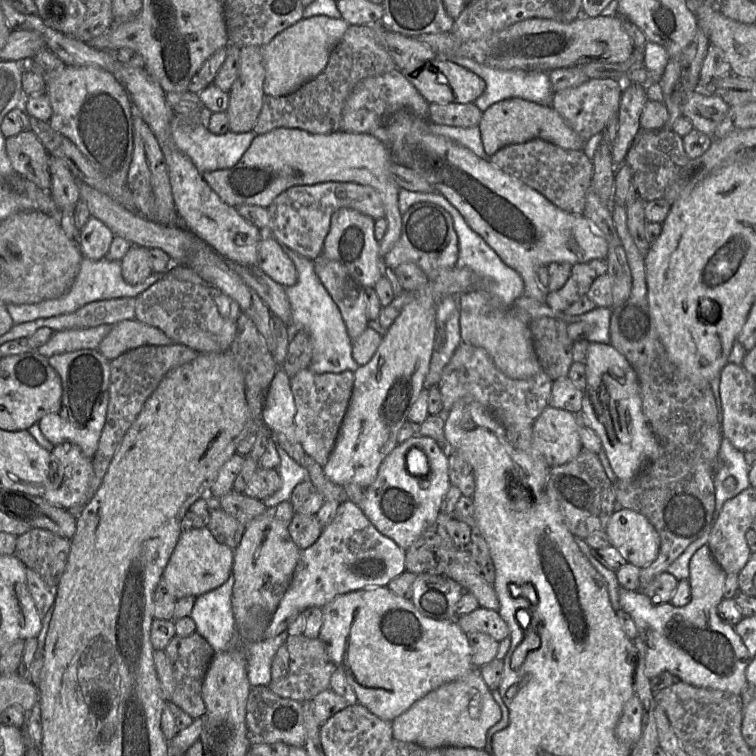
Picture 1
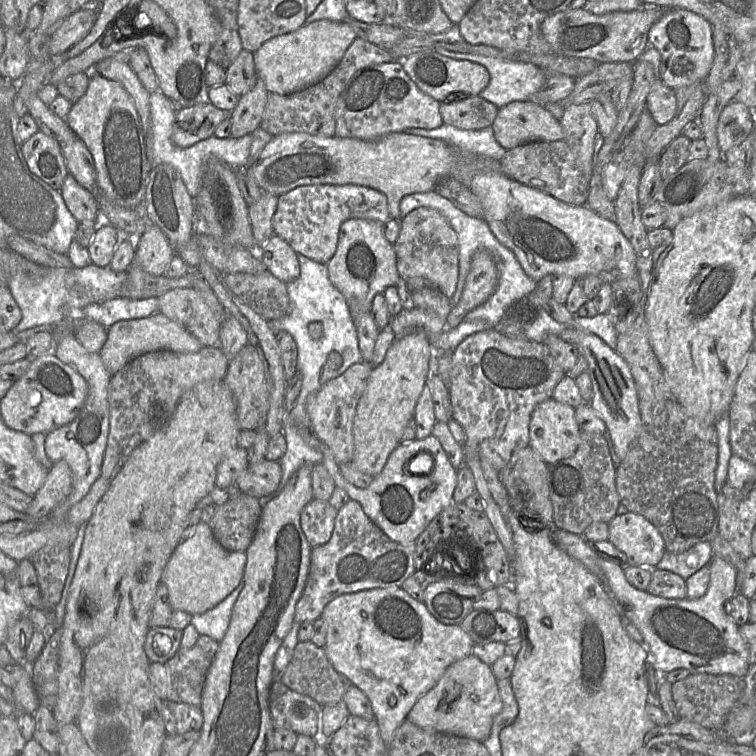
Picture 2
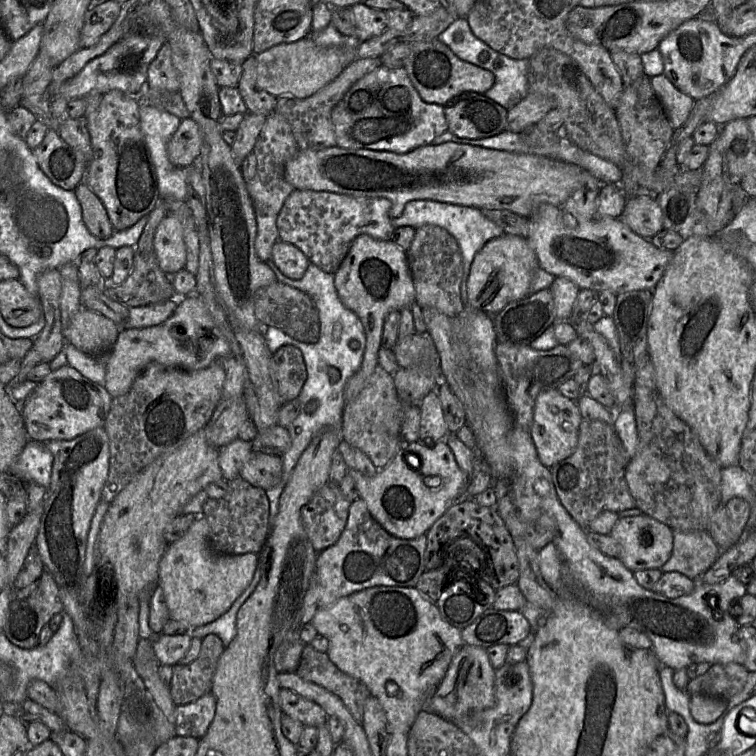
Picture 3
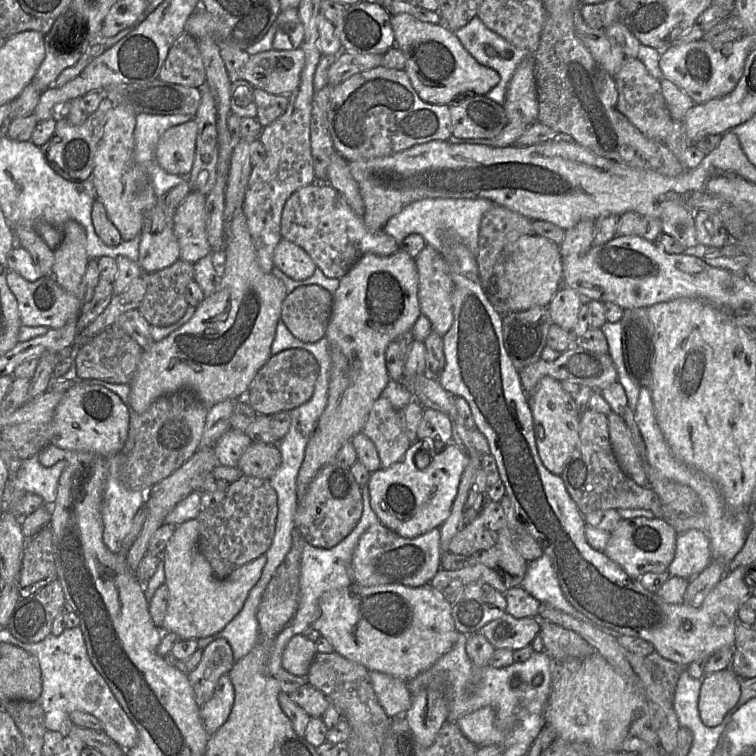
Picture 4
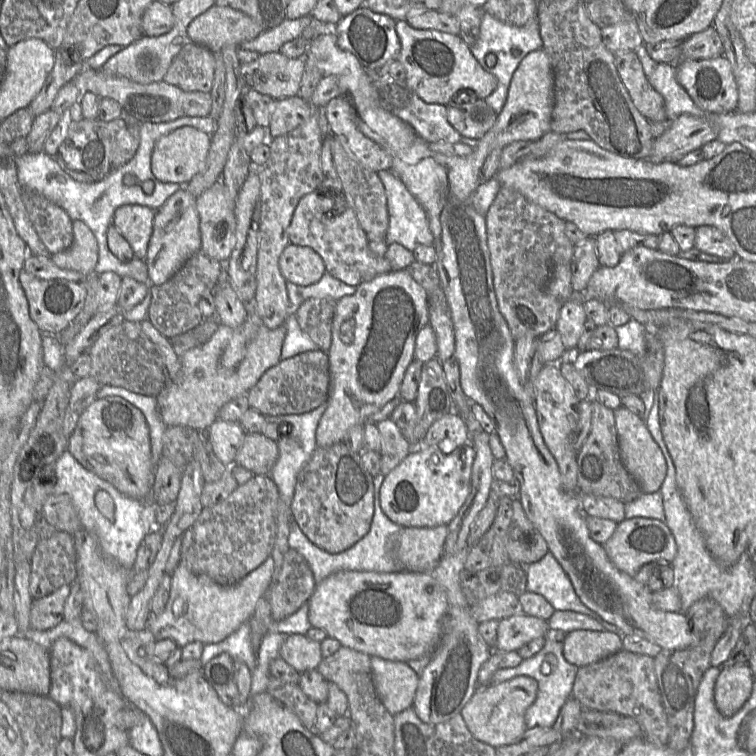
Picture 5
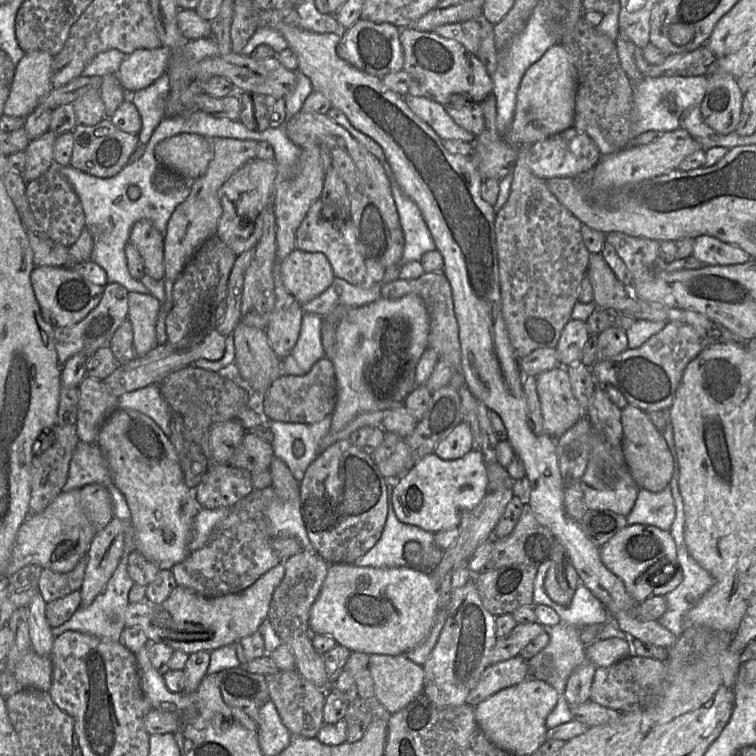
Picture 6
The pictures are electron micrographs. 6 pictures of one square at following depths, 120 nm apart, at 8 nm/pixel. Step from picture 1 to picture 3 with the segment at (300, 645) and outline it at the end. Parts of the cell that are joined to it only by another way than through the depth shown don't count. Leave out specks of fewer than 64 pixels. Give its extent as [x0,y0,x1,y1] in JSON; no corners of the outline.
[295,643,372,723]

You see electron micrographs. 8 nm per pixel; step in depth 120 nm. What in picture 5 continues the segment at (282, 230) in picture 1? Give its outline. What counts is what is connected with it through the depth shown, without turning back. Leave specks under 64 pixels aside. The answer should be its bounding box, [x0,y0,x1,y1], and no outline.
[288,186,392,287]

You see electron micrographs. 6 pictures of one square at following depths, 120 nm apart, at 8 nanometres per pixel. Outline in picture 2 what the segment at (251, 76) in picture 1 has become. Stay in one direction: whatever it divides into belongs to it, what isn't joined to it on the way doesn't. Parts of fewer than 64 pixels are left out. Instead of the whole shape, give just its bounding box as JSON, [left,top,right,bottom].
[229,77,268,137]

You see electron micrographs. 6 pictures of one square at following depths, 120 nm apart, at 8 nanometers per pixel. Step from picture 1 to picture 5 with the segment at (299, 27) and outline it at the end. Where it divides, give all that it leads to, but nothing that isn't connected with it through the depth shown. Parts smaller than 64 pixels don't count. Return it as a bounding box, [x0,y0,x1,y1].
[241,51,304,100]

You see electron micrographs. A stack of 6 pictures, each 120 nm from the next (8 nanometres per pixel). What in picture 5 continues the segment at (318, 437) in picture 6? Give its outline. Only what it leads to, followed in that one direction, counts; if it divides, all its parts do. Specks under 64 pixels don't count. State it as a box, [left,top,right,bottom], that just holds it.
[269,402,327,507]

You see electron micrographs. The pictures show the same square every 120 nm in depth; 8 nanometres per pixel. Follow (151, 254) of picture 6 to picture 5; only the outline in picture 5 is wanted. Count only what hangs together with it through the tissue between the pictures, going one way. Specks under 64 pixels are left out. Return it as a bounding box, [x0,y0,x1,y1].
[113,204,154,261]

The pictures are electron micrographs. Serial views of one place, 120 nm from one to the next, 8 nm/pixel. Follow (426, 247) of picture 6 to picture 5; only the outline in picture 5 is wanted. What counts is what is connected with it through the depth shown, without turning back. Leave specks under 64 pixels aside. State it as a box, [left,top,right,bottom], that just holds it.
[378,170,433,252]

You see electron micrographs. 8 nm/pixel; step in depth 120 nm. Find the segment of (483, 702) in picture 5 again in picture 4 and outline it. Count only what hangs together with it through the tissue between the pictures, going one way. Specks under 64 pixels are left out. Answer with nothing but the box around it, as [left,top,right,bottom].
[457,706,503,747]

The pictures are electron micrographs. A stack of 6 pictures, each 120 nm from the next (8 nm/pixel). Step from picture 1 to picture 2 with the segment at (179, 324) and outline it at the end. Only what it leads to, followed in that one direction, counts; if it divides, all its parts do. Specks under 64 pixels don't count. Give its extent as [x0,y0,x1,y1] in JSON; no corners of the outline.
[158,288,221,347]

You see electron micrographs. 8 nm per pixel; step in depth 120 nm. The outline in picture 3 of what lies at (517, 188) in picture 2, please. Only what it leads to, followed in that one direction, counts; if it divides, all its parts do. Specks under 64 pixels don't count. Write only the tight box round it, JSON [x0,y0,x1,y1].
[526,203,673,295]

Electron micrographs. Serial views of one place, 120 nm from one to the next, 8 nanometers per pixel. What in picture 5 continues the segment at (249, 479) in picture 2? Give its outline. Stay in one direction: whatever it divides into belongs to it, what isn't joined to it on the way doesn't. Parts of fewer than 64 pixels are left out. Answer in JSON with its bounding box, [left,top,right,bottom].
[234,433,279,476]

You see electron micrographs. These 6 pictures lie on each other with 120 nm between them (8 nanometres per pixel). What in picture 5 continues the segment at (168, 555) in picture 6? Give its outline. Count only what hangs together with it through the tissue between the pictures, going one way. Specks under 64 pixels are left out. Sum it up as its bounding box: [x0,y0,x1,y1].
[67,396,155,500]

